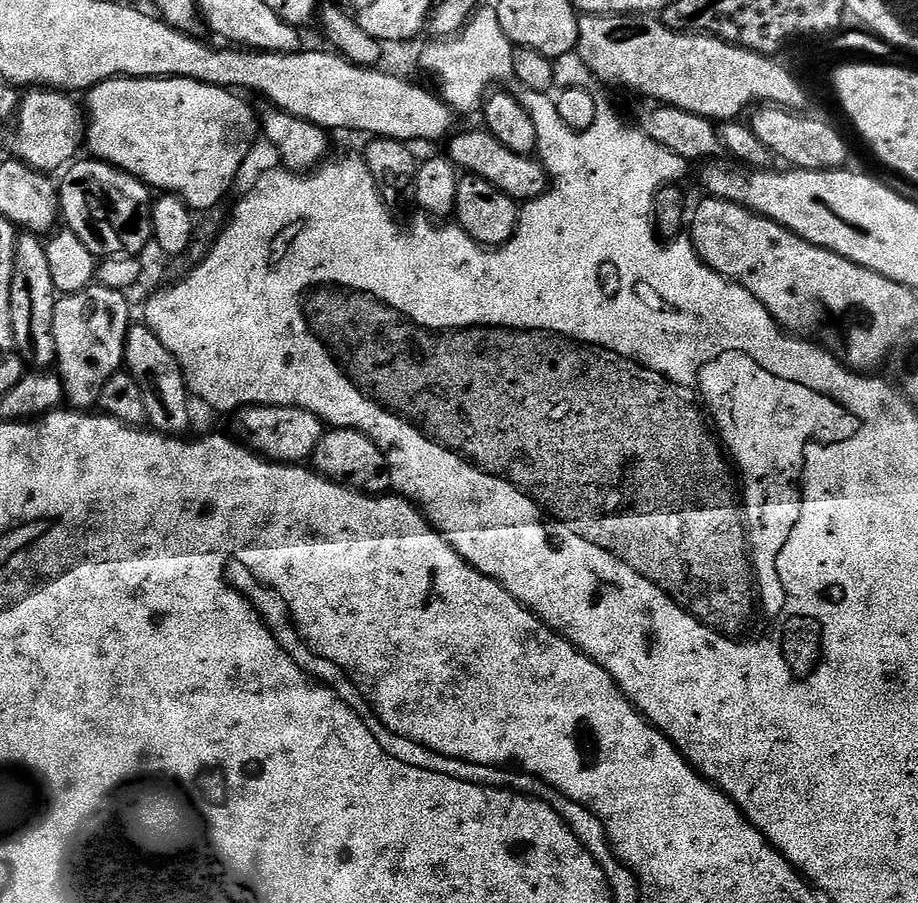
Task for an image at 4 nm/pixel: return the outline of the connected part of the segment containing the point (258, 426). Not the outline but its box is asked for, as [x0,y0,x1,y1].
[235,404,326,465]

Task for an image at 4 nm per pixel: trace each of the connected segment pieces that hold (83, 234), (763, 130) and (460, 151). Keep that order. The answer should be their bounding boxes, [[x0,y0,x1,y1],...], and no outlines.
[[59,158,154,258],[750,106,848,172],[446,131,550,202]]

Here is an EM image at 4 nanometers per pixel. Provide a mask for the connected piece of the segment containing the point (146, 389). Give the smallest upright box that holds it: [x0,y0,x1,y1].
[124,322,192,437]

